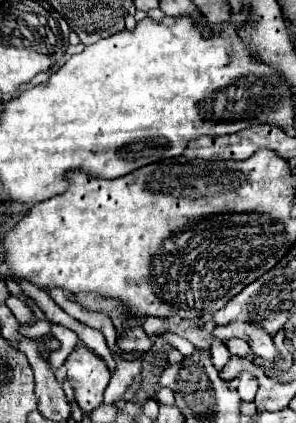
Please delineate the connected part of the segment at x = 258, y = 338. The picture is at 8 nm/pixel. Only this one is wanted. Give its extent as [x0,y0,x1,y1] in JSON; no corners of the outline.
[214,323,280,363]

